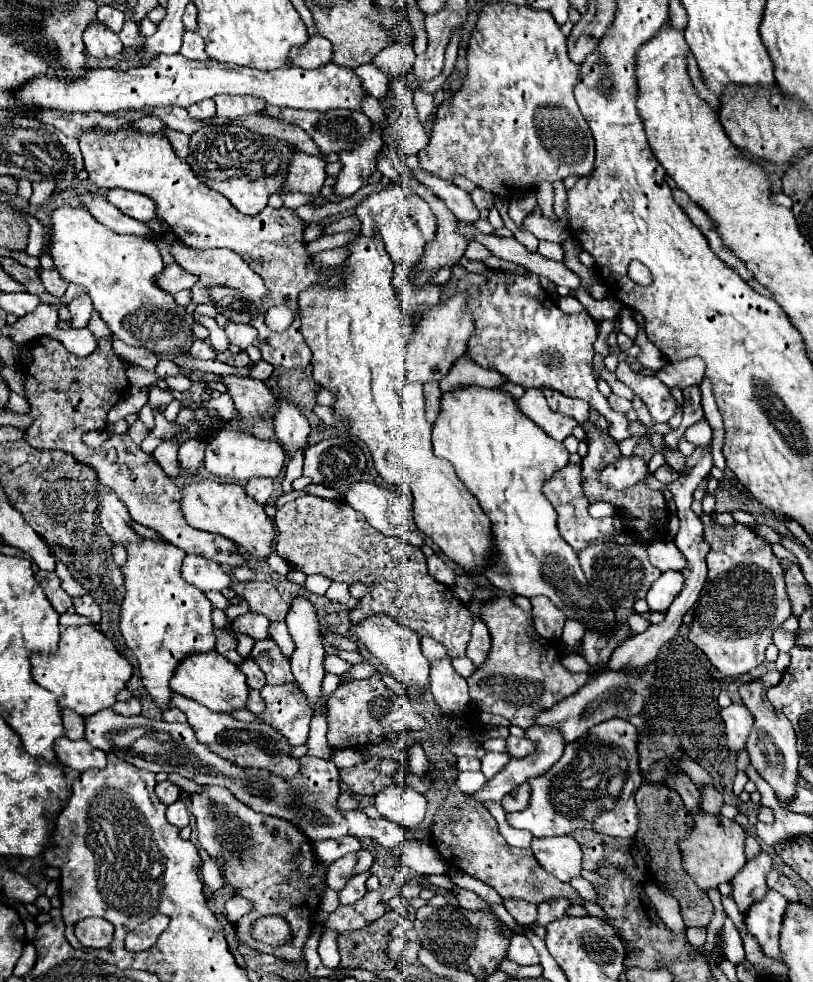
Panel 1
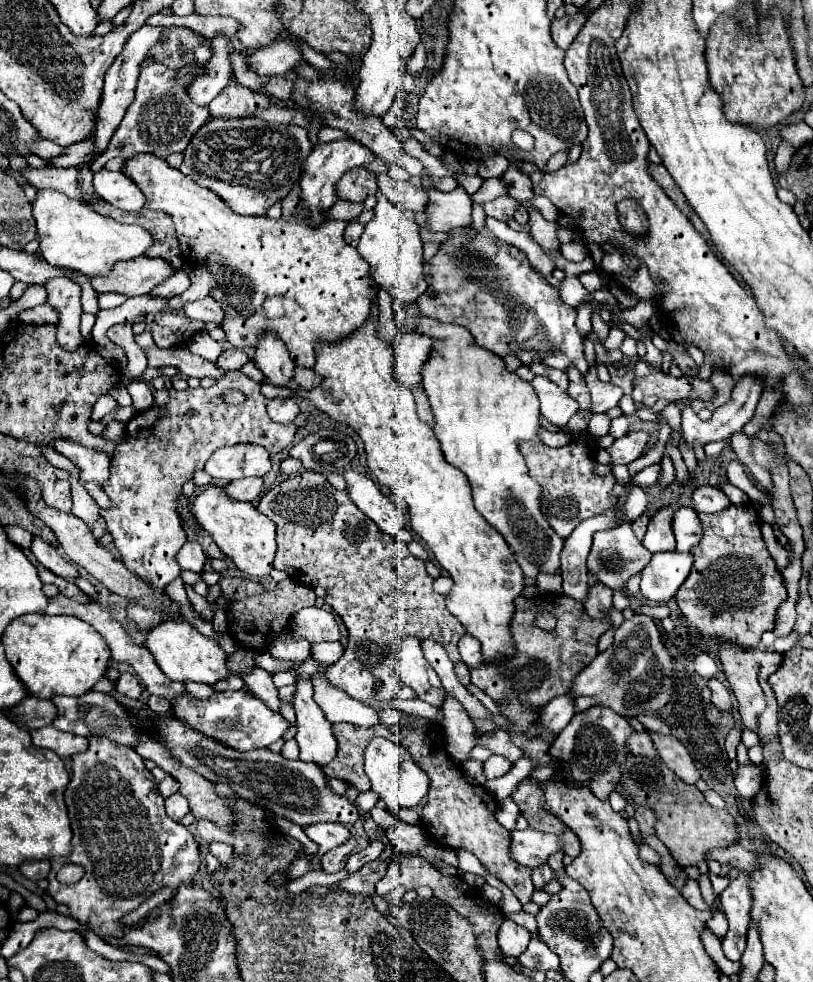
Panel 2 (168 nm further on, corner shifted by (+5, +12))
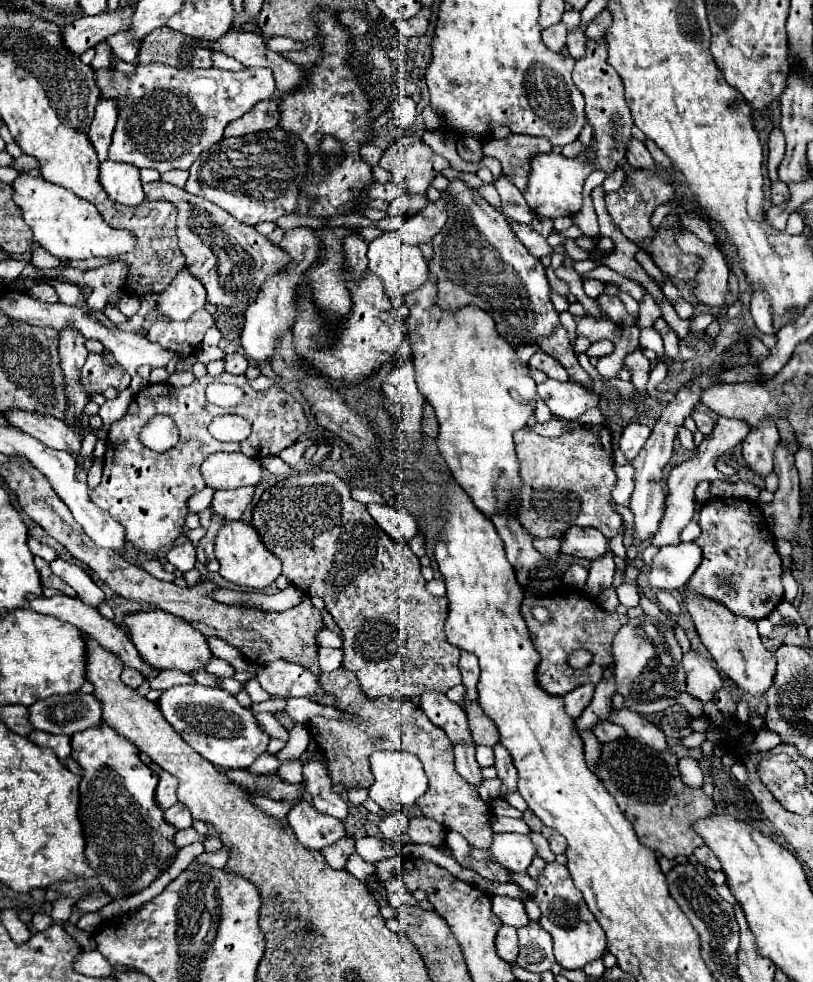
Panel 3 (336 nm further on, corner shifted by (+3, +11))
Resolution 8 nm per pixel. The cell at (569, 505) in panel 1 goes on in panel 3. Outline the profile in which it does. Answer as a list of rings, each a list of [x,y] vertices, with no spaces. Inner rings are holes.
[[[578,425],[578,429],[572,429],[560,437],[546,439],[536,433],[532,433],[528,427],[520,429],[514,435],[516,441],[516,457],[520,463],[520,505],[518,505],[518,519],[524,529],[530,531],[532,537],[548,539],[558,537],[564,529],[576,527],[594,527],[602,531],[604,537],[614,537],[622,525],[622,517],[610,507],[610,491],[616,483],[614,475],[614,453],[612,453],[612,433],[606,425]]]

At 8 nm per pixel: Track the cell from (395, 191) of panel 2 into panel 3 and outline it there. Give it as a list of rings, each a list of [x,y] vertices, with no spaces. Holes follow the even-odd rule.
[[[402,133],[392,141],[380,159],[380,167],[392,173],[394,183],[408,185],[408,193],[426,195],[438,169],[450,167],[450,163],[436,155],[424,141]]]

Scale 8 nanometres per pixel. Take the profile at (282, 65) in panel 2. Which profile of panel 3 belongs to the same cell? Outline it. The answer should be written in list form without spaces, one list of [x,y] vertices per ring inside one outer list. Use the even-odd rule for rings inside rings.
[[[162,63],[136,65],[134,73],[118,73],[114,69],[98,69],[96,81],[100,99],[114,99],[118,103],[118,121],[110,145],[110,161],[122,161],[136,165],[138,169],[150,167],[158,173],[170,169],[190,169],[198,155],[210,145],[222,141],[228,123],[246,115],[256,103],[266,101],[274,95],[276,83],[268,67],[250,67],[244,71],[222,71],[222,69],[176,69]]]

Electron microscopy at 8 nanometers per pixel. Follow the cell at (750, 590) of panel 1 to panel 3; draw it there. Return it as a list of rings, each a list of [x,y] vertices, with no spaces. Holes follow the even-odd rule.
[[[724,497],[710,499],[700,509],[698,525],[702,533],[694,543],[700,545],[704,559],[690,577],[688,589],[752,621],[768,617],[778,601],[782,601],[782,561],[758,503]]]

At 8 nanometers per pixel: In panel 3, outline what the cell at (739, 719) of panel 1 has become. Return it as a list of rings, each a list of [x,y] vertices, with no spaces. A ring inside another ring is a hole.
[[[690,651],[684,655],[682,665],[686,671],[686,693],[694,699],[706,703],[714,697],[716,691],[722,689],[722,677],[708,657]]]

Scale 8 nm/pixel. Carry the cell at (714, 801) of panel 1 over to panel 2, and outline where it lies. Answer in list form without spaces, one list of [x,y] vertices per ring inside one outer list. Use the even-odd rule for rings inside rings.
[[[648,732],[652,736],[654,746],[658,748],[664,764],[686,784],[696,784],[702,776],[700,770],[696,768],[694,758],[690,756],[690,752],[686,750],[686,746],[682,742],[678,742],[674,736],[660,736],[656,732]]]

